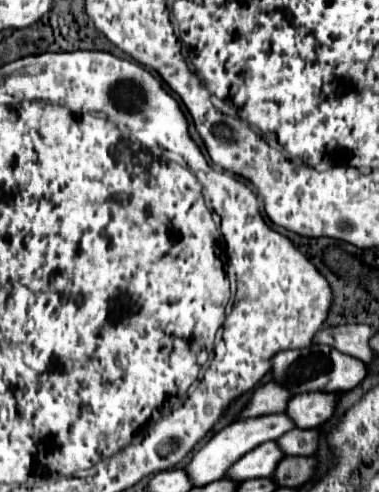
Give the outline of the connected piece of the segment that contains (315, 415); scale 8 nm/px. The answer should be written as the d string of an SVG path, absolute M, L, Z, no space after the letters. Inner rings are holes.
M323 392L299 394L287 402L285 414L291 418L295 428L301 428L301 430L317 428L319 424L323 424L325 420L331 418L337 398L339 398L339 394L323 396Z

